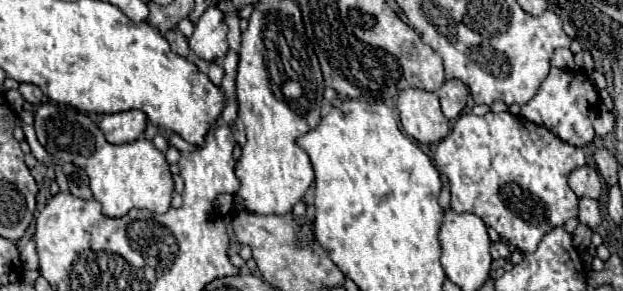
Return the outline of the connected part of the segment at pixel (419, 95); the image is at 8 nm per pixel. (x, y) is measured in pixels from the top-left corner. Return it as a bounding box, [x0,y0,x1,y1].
[397,89,449,143]

